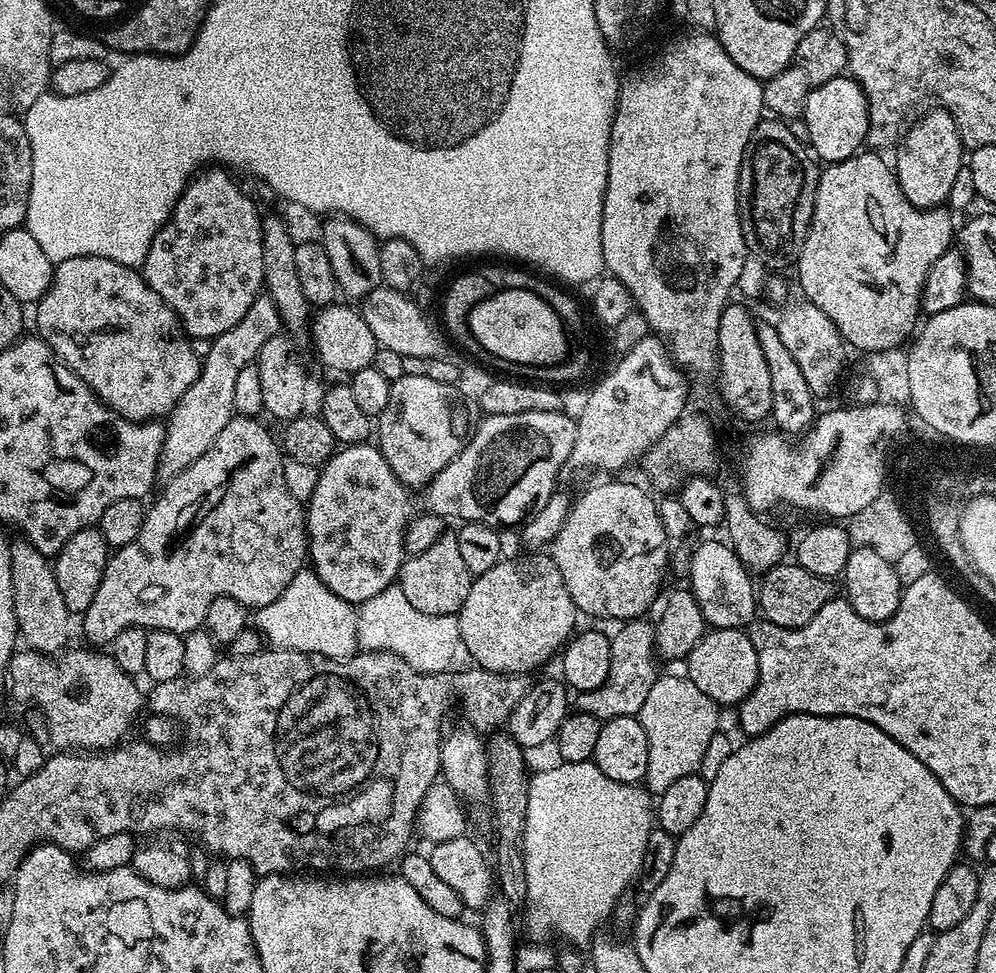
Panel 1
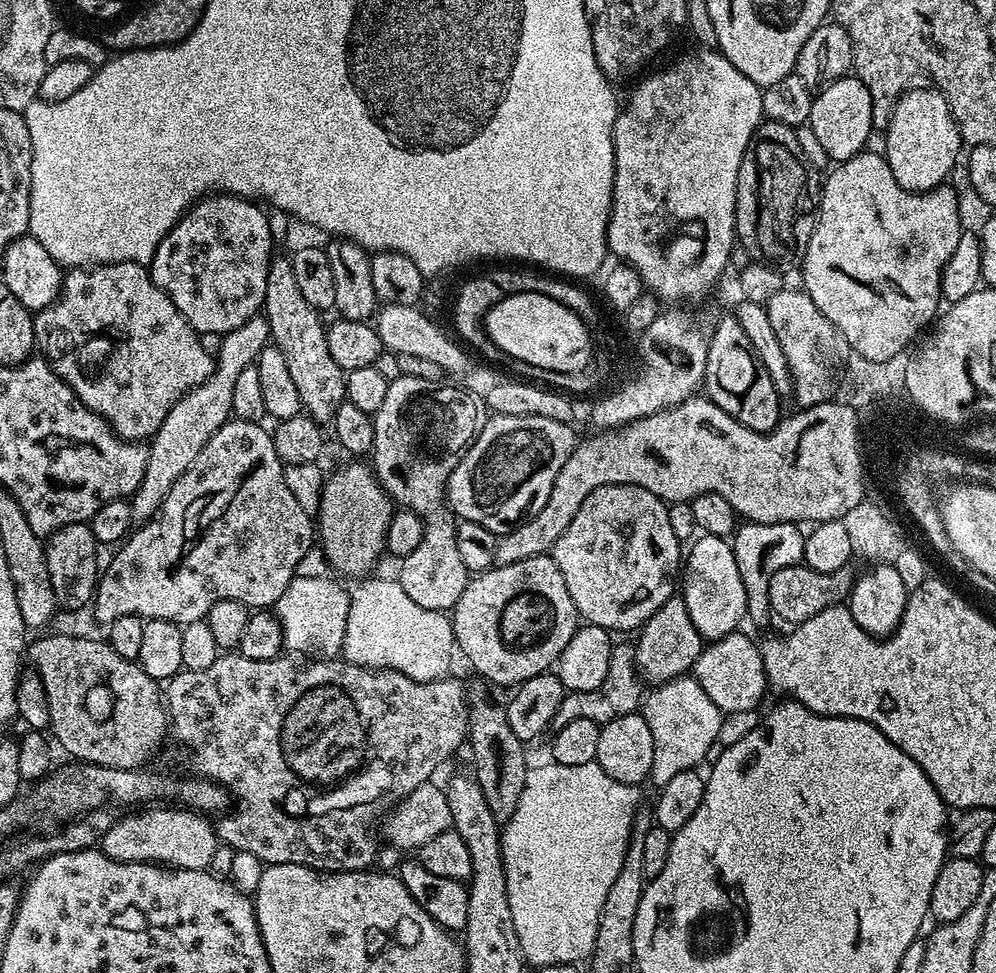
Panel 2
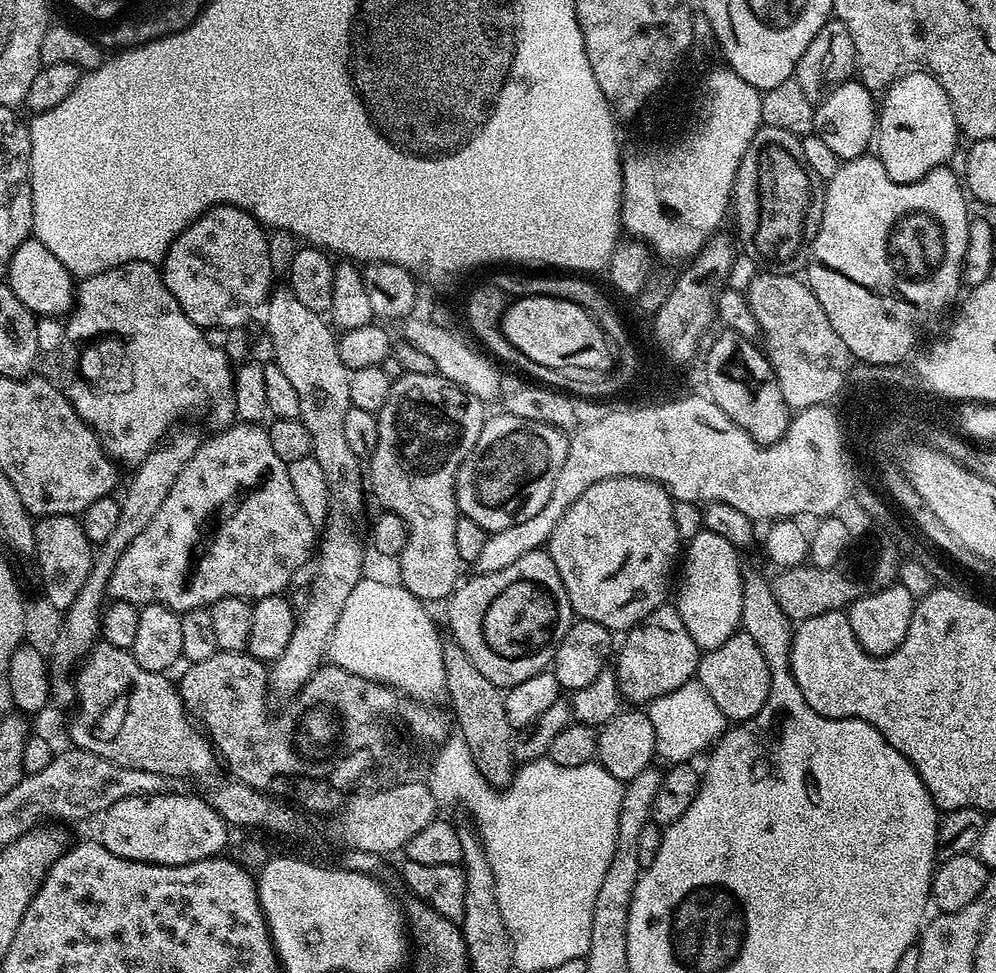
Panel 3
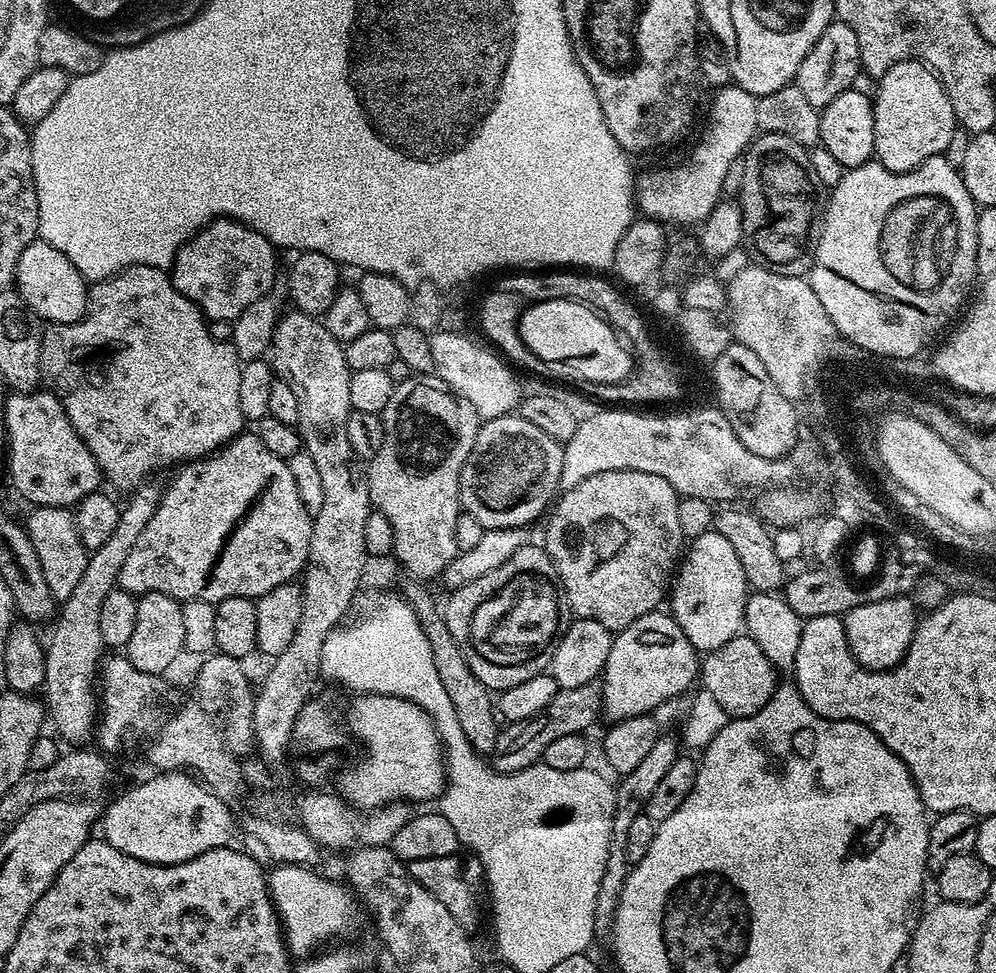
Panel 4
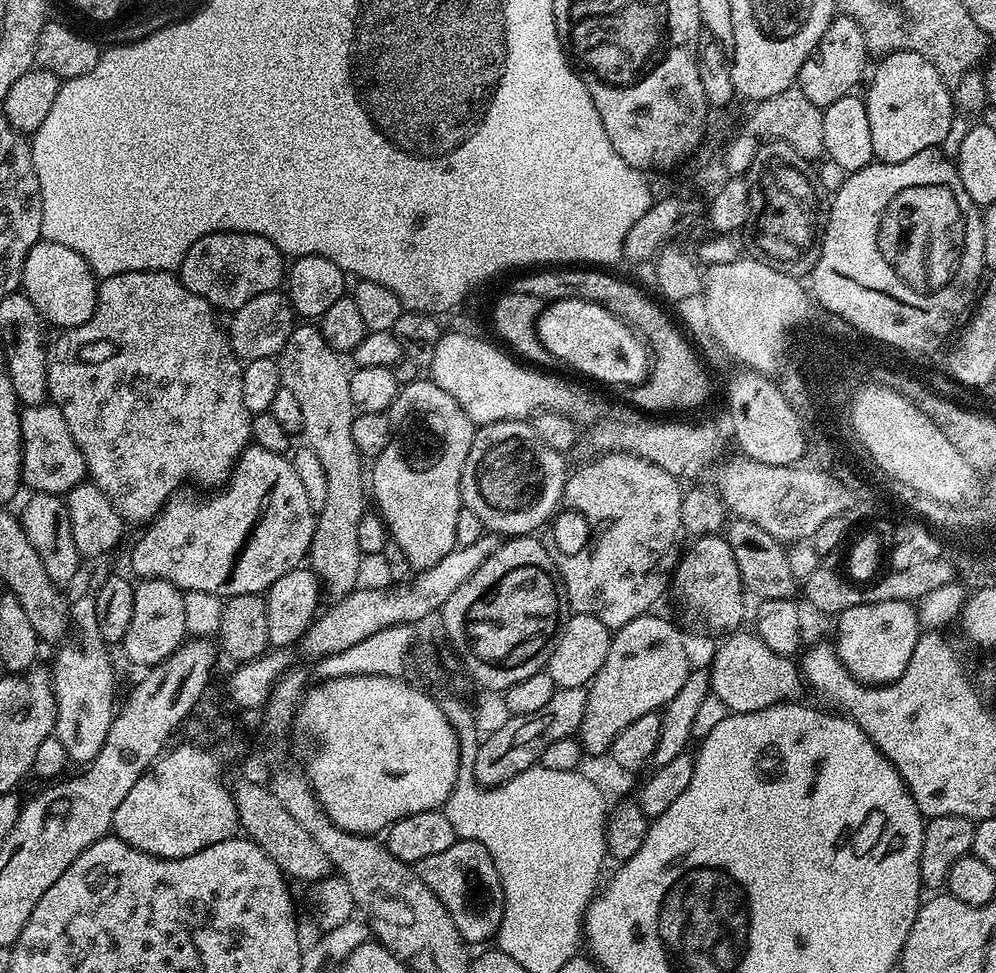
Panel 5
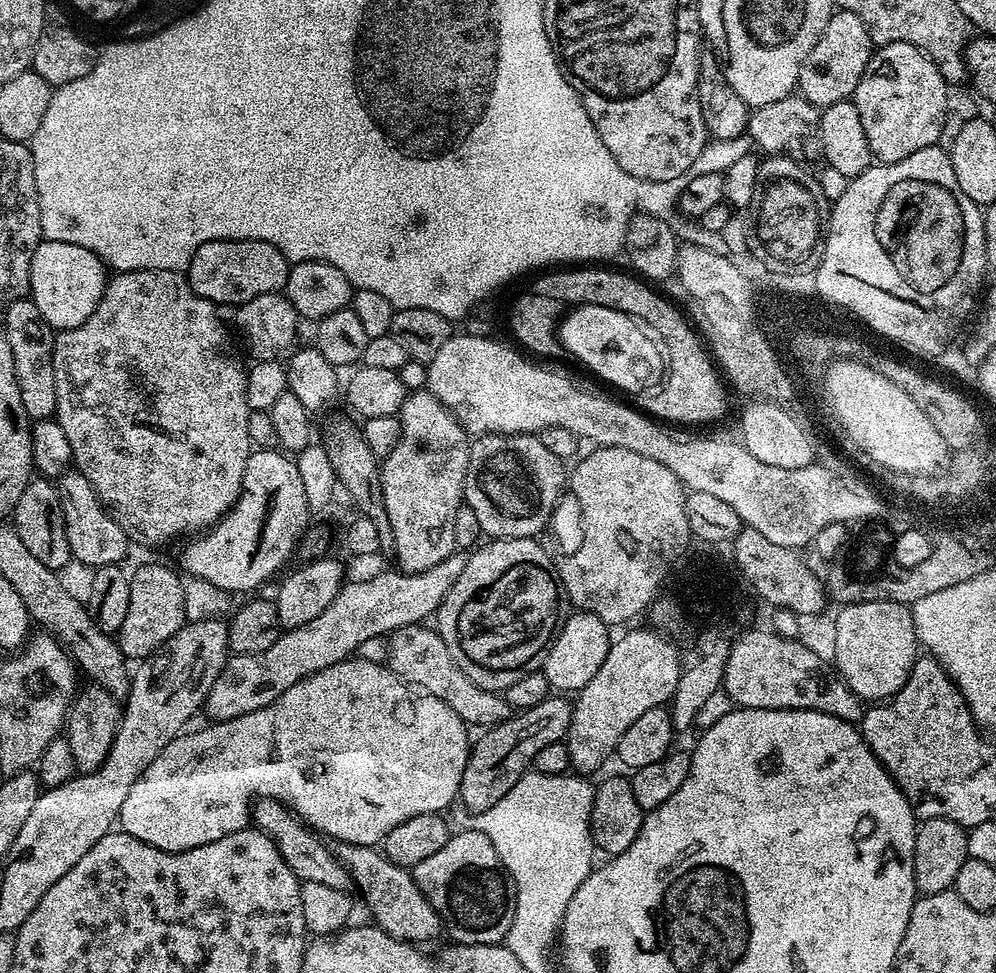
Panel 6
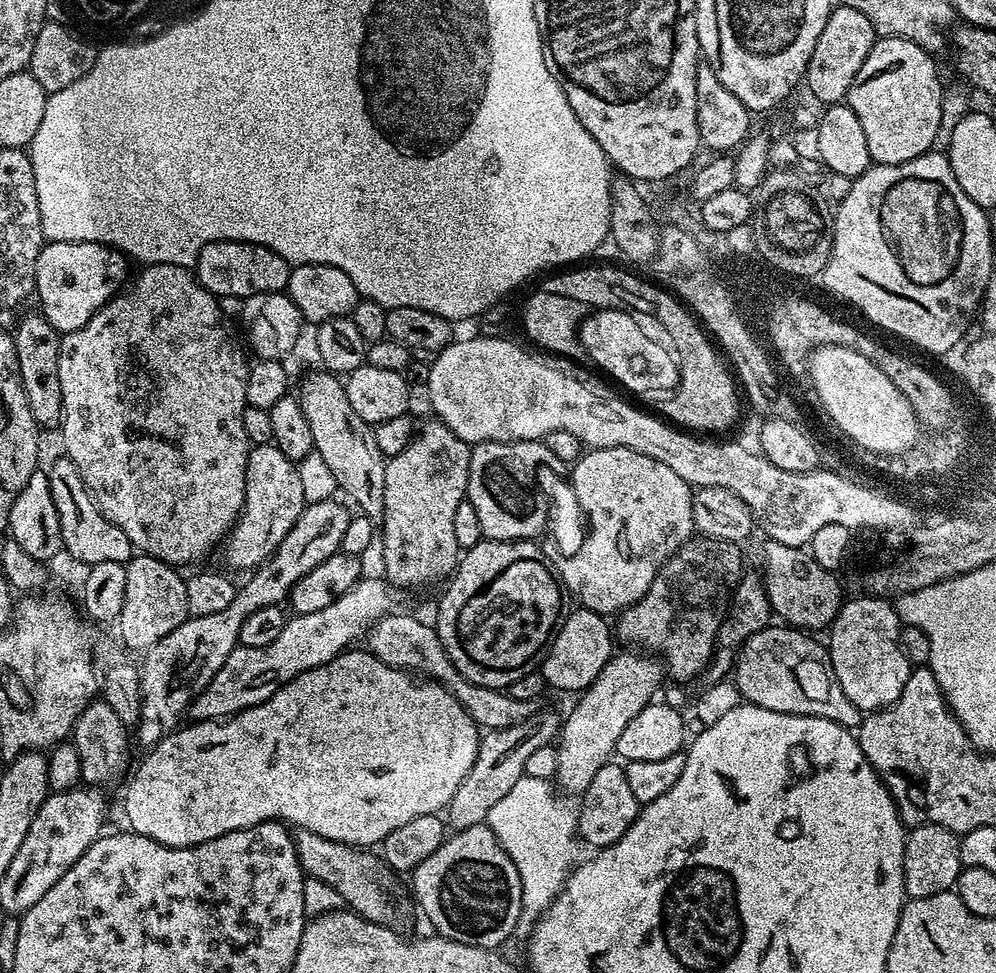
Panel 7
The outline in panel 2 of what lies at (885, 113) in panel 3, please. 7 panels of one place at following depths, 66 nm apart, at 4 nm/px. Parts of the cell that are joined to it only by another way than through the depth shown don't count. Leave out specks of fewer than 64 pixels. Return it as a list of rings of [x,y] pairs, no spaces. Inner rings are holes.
[[[916,86],[909,87],[905,91],[904,95],[896,101],[894,110],[892,111],[892,116],[888,119],[888,127],[883,129],[882,136],[884,136],[884,148],[882,147],[882,155],[884,161],[890,166],[890,174],[894,174],[894,182],[898,182],[898,186],[902,186],[902,190],[907,192],[930,192],[934,188],[939,188],[945,183],[944,180],[947,176],[951,177],[953,175],[952,167],[954,162],[960,155],[962,155],[962,141],[960,138],[960,131],[956,125],[956,120],[952,116],[952,111],[948,105],[948,99],[945,98],[943,92],[935,86],[924,86],[928,88],[915,88]]]

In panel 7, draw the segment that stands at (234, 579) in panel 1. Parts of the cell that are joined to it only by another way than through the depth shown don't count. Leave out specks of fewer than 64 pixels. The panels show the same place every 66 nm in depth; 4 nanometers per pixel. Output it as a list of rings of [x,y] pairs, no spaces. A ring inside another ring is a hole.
[[[273,443],[255,445],[249,451],[246,462],[244,508],[222,544],[223,567],[233,568],[228,570],[233,573],[244,572],[243,574],[261,568],[274,554],[274,550],[278,550],[282,538],[290,534],[294,522],[298,522],[305,507],[297,465],[286,458],[286,454],[282,454],[282,450],[278,450]]]

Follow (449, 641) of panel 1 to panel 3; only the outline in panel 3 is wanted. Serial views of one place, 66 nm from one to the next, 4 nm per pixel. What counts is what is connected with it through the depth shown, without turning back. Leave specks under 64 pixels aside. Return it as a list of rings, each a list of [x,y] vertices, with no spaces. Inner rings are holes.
[[[361,582],[358,586],[354,586],[354,590],[350,590],[349,596],[346,597],[346,606],[342,606],[342,614],[338,614],[338,622],[332,631],[332,637],[328,643],[327,659],[334,666],[338,666],[342,670],[350,670],[350,674],[358,674],[358,678],[366,678],[373,680],[379,684],[388,684],[397,692],[417,701],[432,702],[435,696],[443,697],[445,695],[444,678],[445,670],[443,670],[442,652],[445,641],[440,638],[440,632],[436,629],[436,624],[432,621],[432,616],[427,612],[425,605],[414,594],[410,594],[410,590],[406,590],[403,584],[389,586],[387,583],[378,582],[377,584],[369,582]]]

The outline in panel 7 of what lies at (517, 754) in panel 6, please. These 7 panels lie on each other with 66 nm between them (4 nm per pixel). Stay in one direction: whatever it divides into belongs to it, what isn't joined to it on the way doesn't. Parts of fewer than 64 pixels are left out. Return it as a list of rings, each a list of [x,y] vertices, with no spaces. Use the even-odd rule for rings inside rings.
[[[537,710],[530,718],[518,722],[518,726],[485,731],[480,738],[478,758],[474,758],[474,766],[470,766],[470,774],[462,778],[462,786],[454,790],[454,798],[447,806],[446,816],[450,824],[452,819],[451,827],[459,830],[485,823],[490,810],[494,810],[494,806],[498,806],[506,794],[517,791],[525,777],[526,762],[531,752],[557,739],[561,723],[561,713]]]

